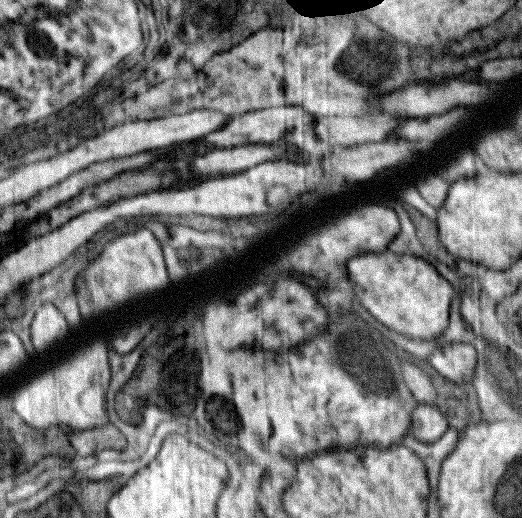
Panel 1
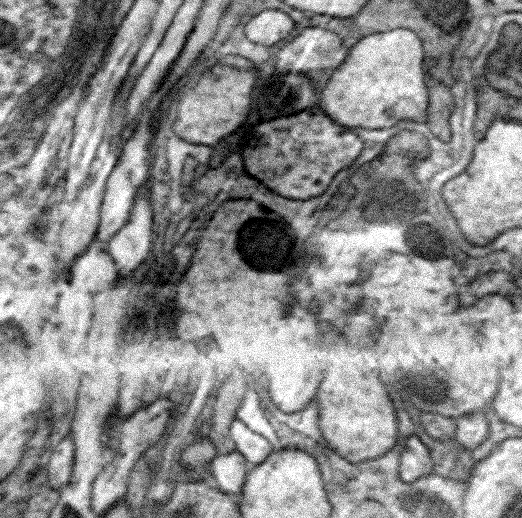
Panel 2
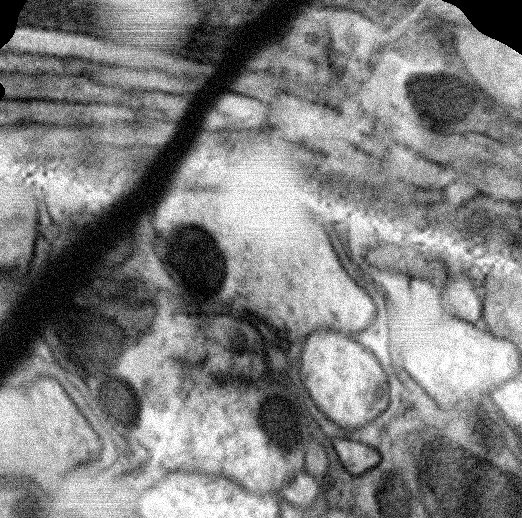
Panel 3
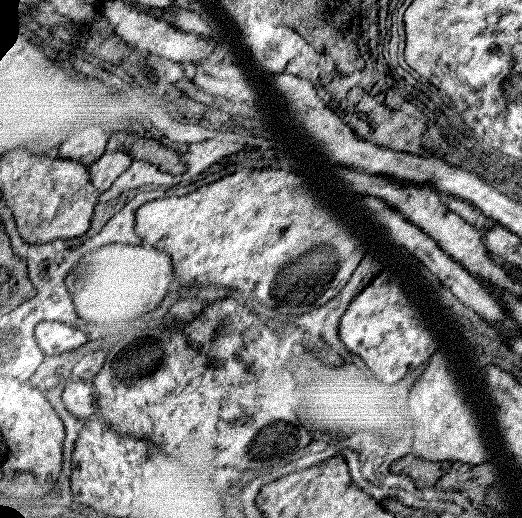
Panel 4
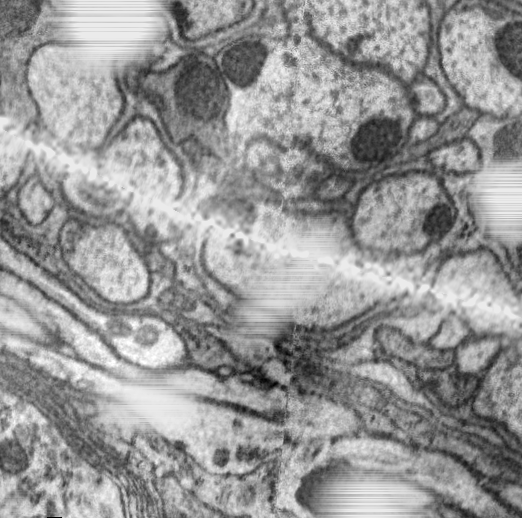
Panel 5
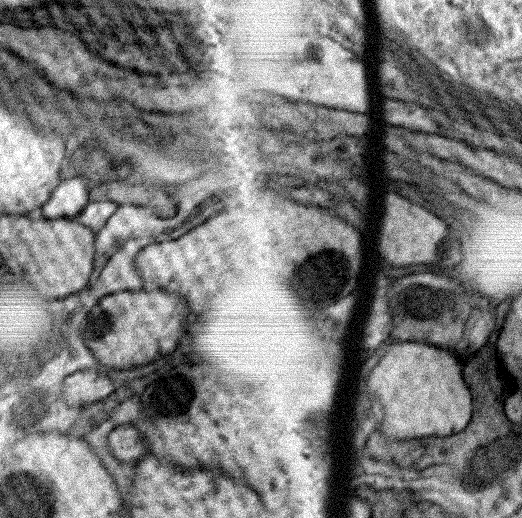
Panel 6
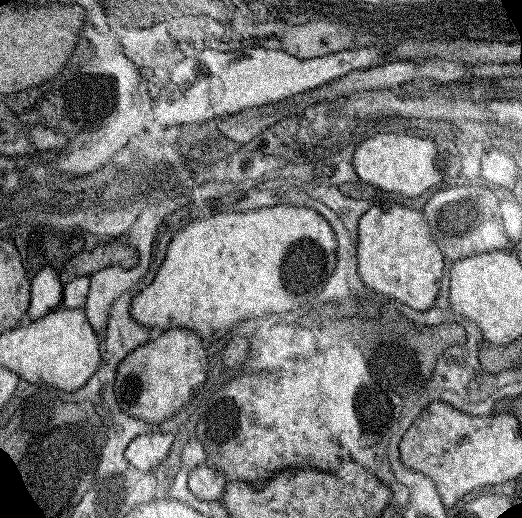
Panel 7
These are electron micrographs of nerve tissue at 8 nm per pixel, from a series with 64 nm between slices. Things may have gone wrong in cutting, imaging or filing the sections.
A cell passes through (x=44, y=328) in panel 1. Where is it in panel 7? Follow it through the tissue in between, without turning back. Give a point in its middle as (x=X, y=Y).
(x=499, y=165)

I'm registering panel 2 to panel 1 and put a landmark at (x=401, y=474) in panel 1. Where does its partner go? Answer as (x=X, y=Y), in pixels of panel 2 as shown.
(x=521, y=405)

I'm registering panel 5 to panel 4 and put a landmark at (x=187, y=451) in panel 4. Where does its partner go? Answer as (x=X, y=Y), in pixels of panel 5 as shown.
(x=318, y=53)

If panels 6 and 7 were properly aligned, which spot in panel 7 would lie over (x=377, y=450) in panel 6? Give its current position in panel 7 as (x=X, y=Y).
(x=492, y=365)

